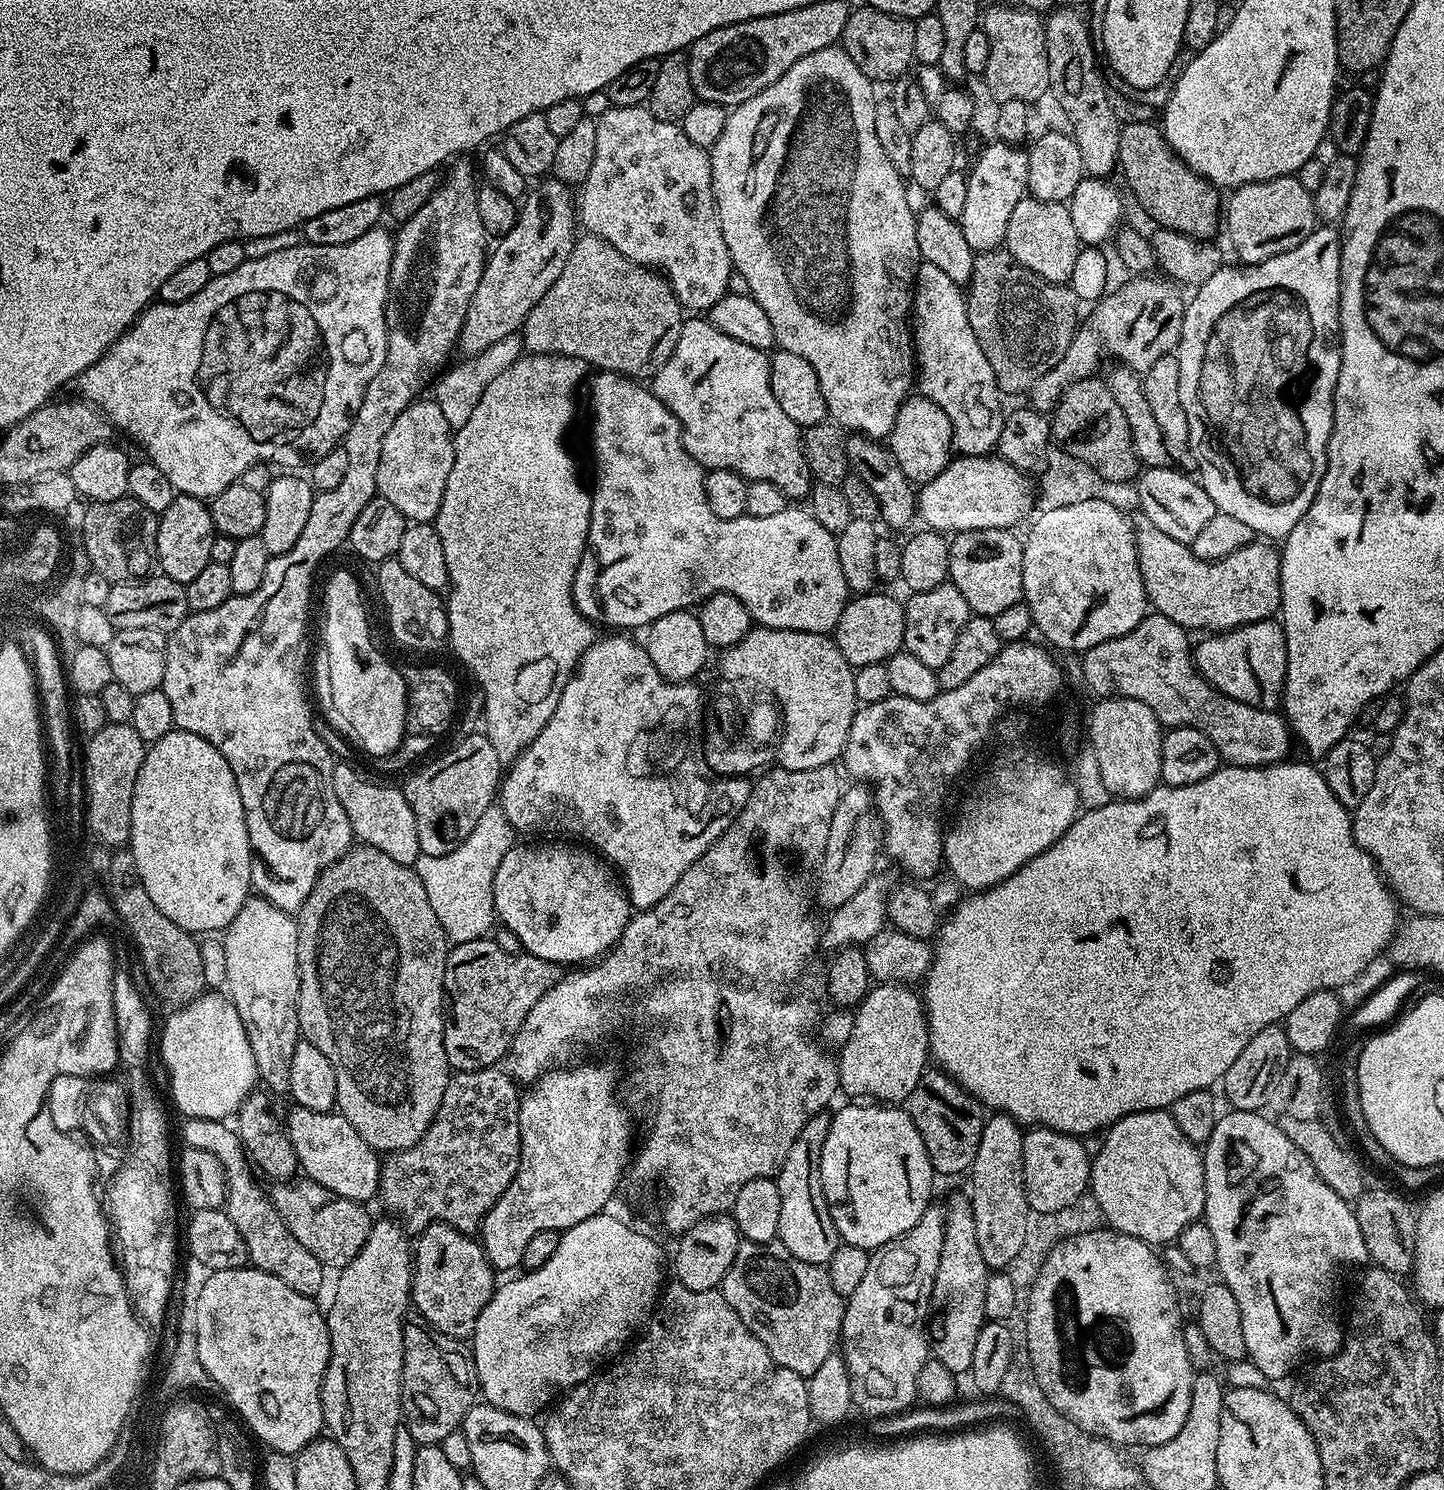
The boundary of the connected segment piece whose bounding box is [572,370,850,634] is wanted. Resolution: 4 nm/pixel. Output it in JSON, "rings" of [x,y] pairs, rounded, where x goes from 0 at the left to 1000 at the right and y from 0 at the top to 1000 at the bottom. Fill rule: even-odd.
{"rings":[[[418,248],[413,249],[409,253],[407,260],[407,287],[410,289],[410,314],[413,317],[410,319],[410,325],[409,322],[409,330],[410,332],[410,342],[409,342],[409,356],[407,356],[407,363],[404,367],[404,371],[403,374],[400,377],[400,383],[398,385],[398,393],[396,394],[396,401],[399,405],[399,409],[402,411],[409,417],[415,417],[415,416],[419,416],[422,419],[422,422],[424,423],[435,423],[432,421],[444,421],[444,423],[448,422],[456,415],[458,415],[461,412],[465,411],[470,411],[472,409],[479,409],[483,407],[487,405],[489,401],[492,401],[496,397],[502,397],[503,399],[508,399],[508,401],[511,401],[511,404],[514,404],[514,407],[517,407],[517,409],[520,412],[521,417],[524,419],[530,421],[541,421],[542,423],[553,423],[553,424],[569,424],[571,426],[575,425],[578,422],[580,415],[583,412],[583,409],[587,405],[589,402],[589,398],[587,396],[587,391],[586,388],[583,386],[583,377],[580,377],[580,366],[579,366],[579,360],[575,356],[572,356],[572,353],[569,353],[566,351],[566,348],[564,348],[562,343],[559,340],[555,340],[544,340],[544,341],[539,345],[533,345],[530,348],[522,348],[517,345],[512,346],[511,348],[506,348],[505,349],[499,349],[496,345],[494,345],[489,337],[488,329],[488,329],[488,321],[489,319],[488,315],[485,314],[483,309],[481,307],[478,307],[478,305],[475,302],[474,299],[474,291],[471,289],[471,284],[470,281],[467,281],[467,278],[458,270],[456,267],[452,264],[451,260],[447,259],[444,256],[438,254],[437,252],[429,252],[427,250],[419,250]]]}

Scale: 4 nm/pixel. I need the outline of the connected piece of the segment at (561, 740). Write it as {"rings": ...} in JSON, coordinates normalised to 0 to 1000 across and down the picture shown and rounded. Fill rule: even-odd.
{"rings":[[[421,426],[418,428],[413,428],[411,430],[410,433],[408,434],[403,439],[403,442],[399,445],[399,450],[397,451],[395,455],[392,458],[392,460],[389,463],[389,466],[386,468],[386,474],[384,474],[384,479],[381,479],[381,485],[378,485],[378,487],[375,487],[375,490],[366,499],[360,504],[359,507],[357,510],[354,511],[353,515],[355,515],[348,519],[346,524],[346,528],[345,530],[345,541],[350,546],[352,553],[358,559],[360,558],[391,558],[393,561],[402,561],[405,567],[409,568],[422,581],[426,581],[432,587],[431,590],[431,595],[434,597],[437,609],[440,611],[445,611],[447,609],[452,609],[458,604],[461,603],[461,600],[464,600],[464,597],[467,597],[467,592],[470,592],[470,589],[472,589],[472,587],[475,587],[475,584],[478,584],[478,581],[481,581],[481,579],[483,579],[483,576],[486,573],[489,573],[489,570],[494,566],[499,560],[503,558],[506,553],[508,553],[511,549],[511,546],[514,546],[514,544],[517,541],[517,538],[519,536],[521,532],[521,524],[516,522],[515,521],[497,521],[493,517],[492,514],[489,511],[488,508],[488,503],[489,501],[489,494],[488,497],[488,467],[485,465],[484,458],[482,458],[466,458],[461,456],[458,452],[456,452],[456,450],[453,447],[453,444],[450,444],[450,439],[448,434],[445,432],[440,432],[438,430],[434,430],[434,426],[432,426]]]}

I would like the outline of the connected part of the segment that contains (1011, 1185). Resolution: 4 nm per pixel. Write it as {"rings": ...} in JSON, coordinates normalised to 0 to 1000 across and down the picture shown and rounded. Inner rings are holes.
{"rings":[[[695,746],[685,748],[680,756],[677,774],[675,774],[672,785],[672,805],[677,839],[680,839],[680,844],[687,852],[695,852],[700,850],[702,844],[705,844],[705,839],[707,838],[710,831],[711,819],[713,811],[708,783],[708,766],[709,760],[702,750]]]}

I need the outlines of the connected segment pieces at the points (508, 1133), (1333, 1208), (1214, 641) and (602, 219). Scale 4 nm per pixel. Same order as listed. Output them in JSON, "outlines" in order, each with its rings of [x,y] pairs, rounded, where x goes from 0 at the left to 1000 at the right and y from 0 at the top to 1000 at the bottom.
{"outlines":[[[[346,716],[315,720],[311,724],[309,734],[306,734],[306,742],[303,742],[303,748],[298,753],[294,763],[280,773],[270,773],[265,777],[262,805],[266,807],[269,813],[267,814],[276,817],[276,821],[285,828],[293,827],[298,821],[311,821],[318,827],[332,828],[335,815],[342,807],[345,807],[345,804],[348,804],[348,801],[350,801],[350,796],[353,796],[356,788],[359,788],[360,736],[357,726]]],[[[850,745],[848,749],[847,747],[832,772],[835,791],[832,819],[838,823],[838,828],[841,828],[844,858],[857,871],[864,912],[881,927],[895,923],[902,913],[925,909],[931,904],[932,893],[925,876],[928,856],[938,848],[948,848],[937,809],[924,801],[916,793],[913,785],[910,785],[910,780],[891,764],[886,754],[883,751],[877,752],[873,746]]],[[[883,415],[872,416],[851,424],[843,424],[833,428],[834,430],[827,435],[828,450],[848,467],[855,468],[863,474],[869,475],[886,476],[889,466],[889,456],[892,452],[892,442],[891,442],[891,428],[889,421]]],[[[423,71],[415,78],[412,83],[414,87],[414,95],[411,98],[411,109],[409,109],[409,117],[406,117],[404,123],[400,126],[401,152],[408,158],[413,158],[422,162],[422,165],[425,165],[425,168],[428,168],[428,170],[431,170],[436,176],[444,177],[445,180],[450,180],[458,183],[463,189],[463,191],[465,193],[465,197],[470,200],[472,207],[474,208],[480,207],[482,209],[480,210],[482,211],[490,210],[505,195],[504,187],[508,187],[508,185],[507,174],[503,168],[503,162],[500,160],[500,154],[496,143],[494,128],[493,127],[492,104],[488,100],[481,98],[481,95],[475,93],[473,85],[470,83],[453,79],[453,77],[450,77],[448,72],[446,71],[440,72]]]]}

